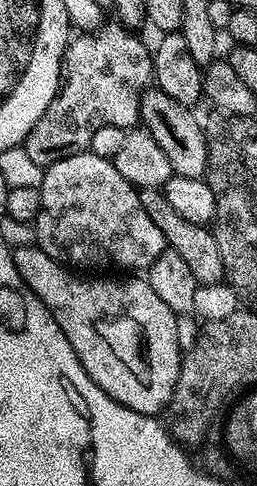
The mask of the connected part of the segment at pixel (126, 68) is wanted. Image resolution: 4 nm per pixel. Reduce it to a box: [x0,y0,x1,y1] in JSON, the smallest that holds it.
[25,20,153,168]

